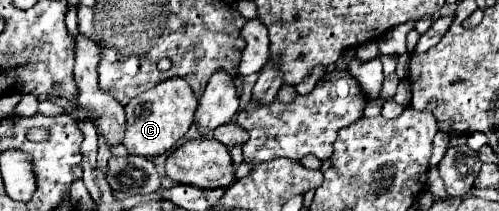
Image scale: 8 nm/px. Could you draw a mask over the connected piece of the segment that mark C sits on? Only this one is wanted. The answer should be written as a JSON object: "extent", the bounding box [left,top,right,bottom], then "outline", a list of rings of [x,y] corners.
{"extent":[123,78,197,158],"outline":[[[171,78],[161,82],[157,88],[143,92],[125,106],[127,126],[125,126],[123,146],[127,148],[129,154],[145,156],[145,158],[153,158],[169,152],[187,134],[189,126],[193,124],[195,108],[197,108],[197,98],[193,96],[193,92],[189,92],[185,80]]]}

